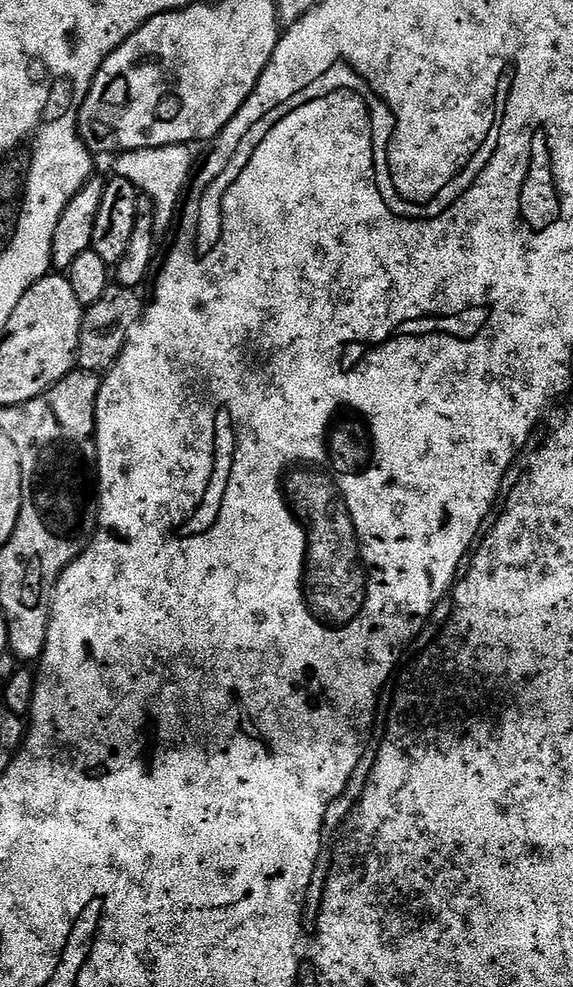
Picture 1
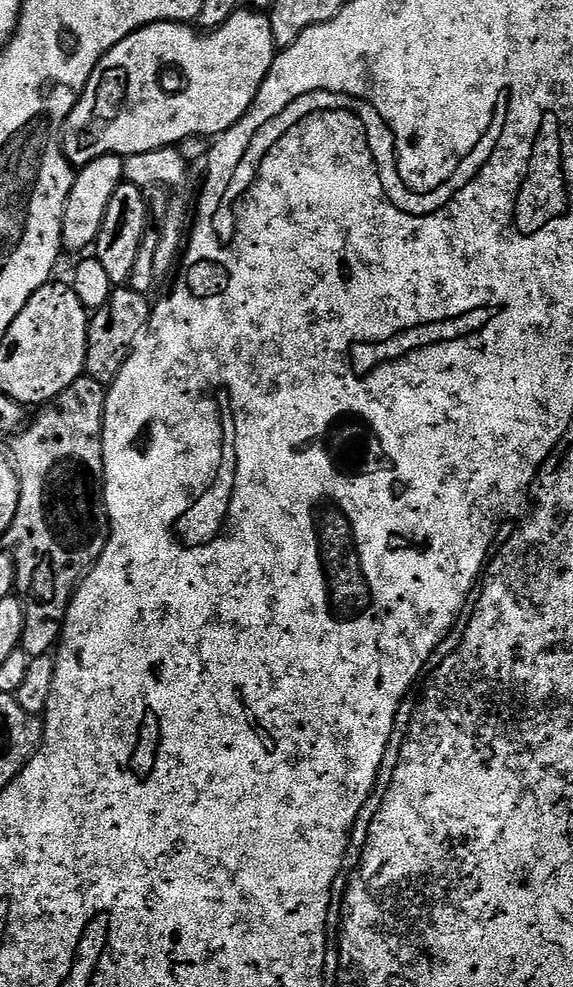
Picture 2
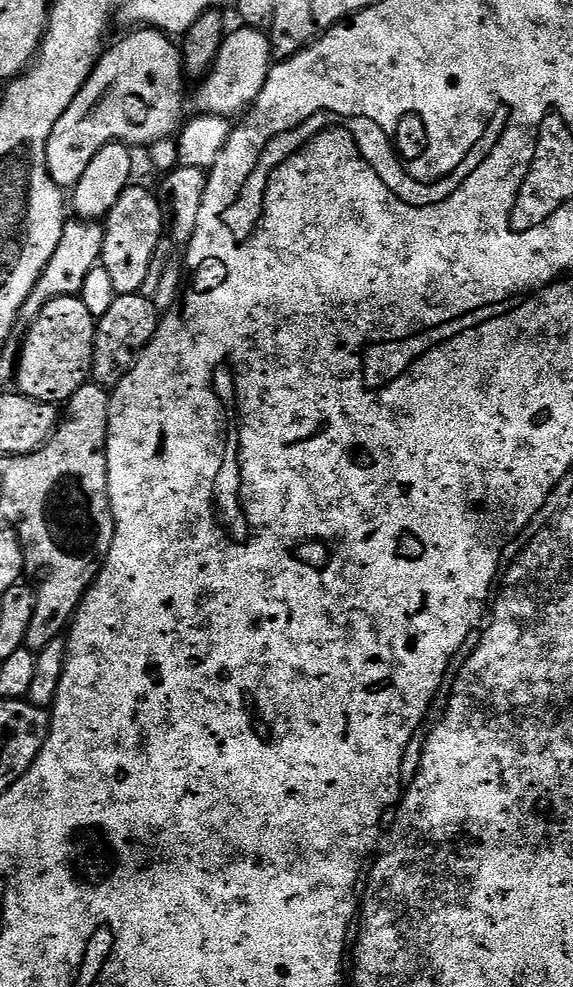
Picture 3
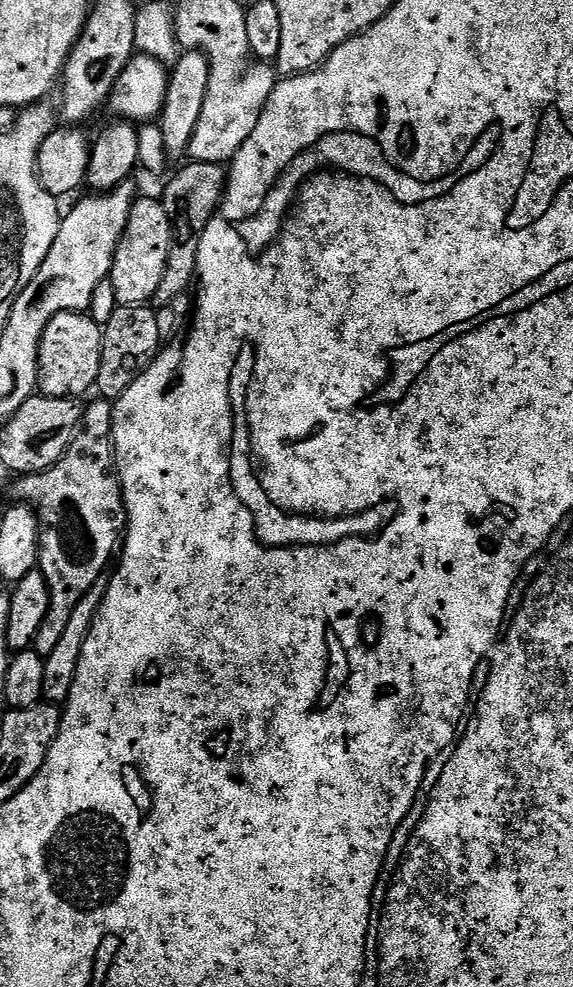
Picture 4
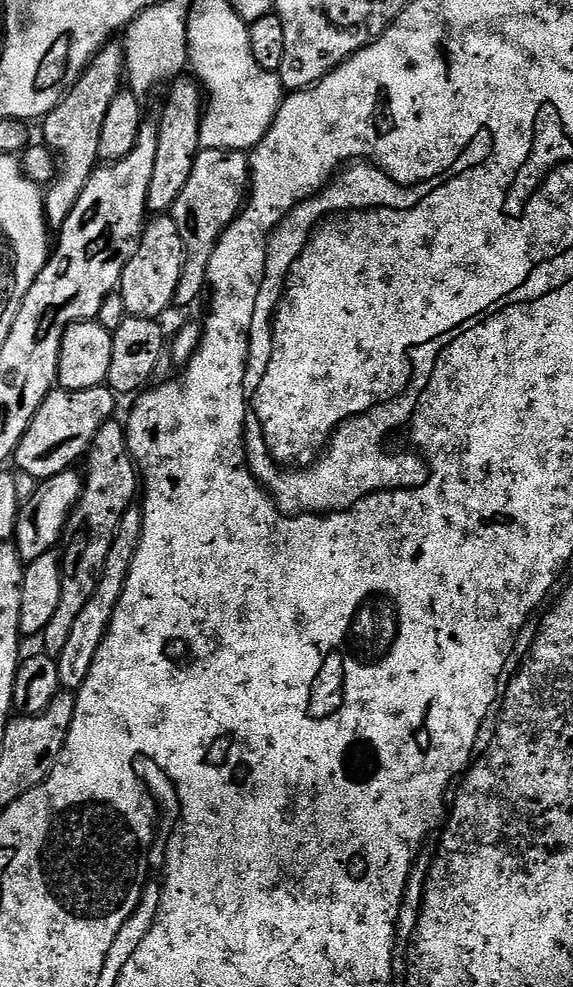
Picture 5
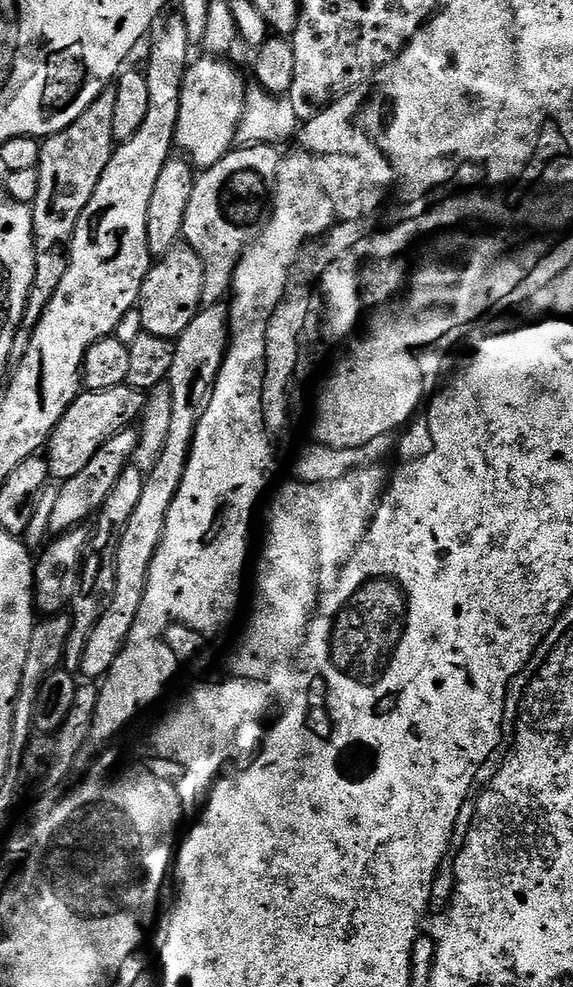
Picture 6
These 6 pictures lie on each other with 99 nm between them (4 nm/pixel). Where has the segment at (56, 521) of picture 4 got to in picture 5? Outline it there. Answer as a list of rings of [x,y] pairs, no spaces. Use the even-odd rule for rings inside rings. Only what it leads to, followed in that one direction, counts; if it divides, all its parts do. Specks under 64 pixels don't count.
[[[119,419],[107,420],[98,430],[87,450],[88,469],[83,469],[84,489],[80,501],[68,515],[68,525],[64,527],[62,537],[62,598],[58,598],[58,611],[46,625],[42,633],[43,651],[55,658],[62,654],[66,638],[70,638],[70,629],[74,626],[82,606],[90,602],[94,590],[100,581],[102,570],[106,566],[106,554],[110,554],[112,540],[120,529],[122,518],[128,508],[133,507],[138,496],[138,469],[128,452],[128,433]]]

